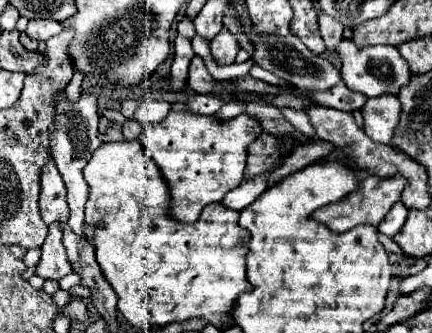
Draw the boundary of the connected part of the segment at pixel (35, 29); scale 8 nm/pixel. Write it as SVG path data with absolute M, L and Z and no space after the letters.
M40 19L40 21L30 21L28 27L26 27L26 35L30 39L36 39L36 41L46 41L50 39L52 35L60 33L62 27L58 21L52 21L52 19Z

